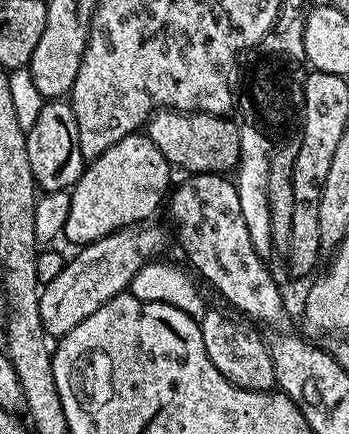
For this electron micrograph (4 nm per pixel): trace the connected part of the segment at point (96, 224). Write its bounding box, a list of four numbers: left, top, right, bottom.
[64,134,171,246]

